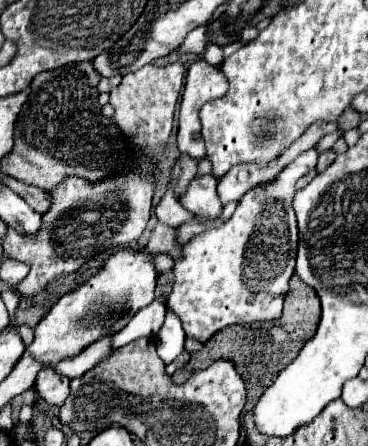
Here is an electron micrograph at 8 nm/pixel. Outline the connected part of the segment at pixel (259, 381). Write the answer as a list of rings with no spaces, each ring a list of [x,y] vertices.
[[[293,274],[291,282],[289,282],[289,294],[285,298],[283,314],[279,320],[273,320],[269,324],[261,324],[259,328],[249,326],[249,324],[247,326],[235,324],[235,326],[219,330],[219,334],[215,334],[211,338],[211,342],[203,344],[203,348],[197,354],[191,354],[191,364],[187,362],[185,368],[177,370],[171,376],[171,380],[175,384],[183,384],[191,372],[195,372],[199,368],[207,368],[209,364],[213,364],[213,360],[229,360],[229,362],[233,362],[237,374],[243,378],[243,382],[247,386],[245,410],[249,410],[255,406],[255,402],[261,398],[261,394],[267,390],[267,386],[273,384],[277,374],[289,362],[295,360],[295,356],[301,352],[305,342],[315,336],[319,318],[321,318],[319,296],[315,294],[315,290],[311,286],[301,282],[301,278],[297,274]]]

